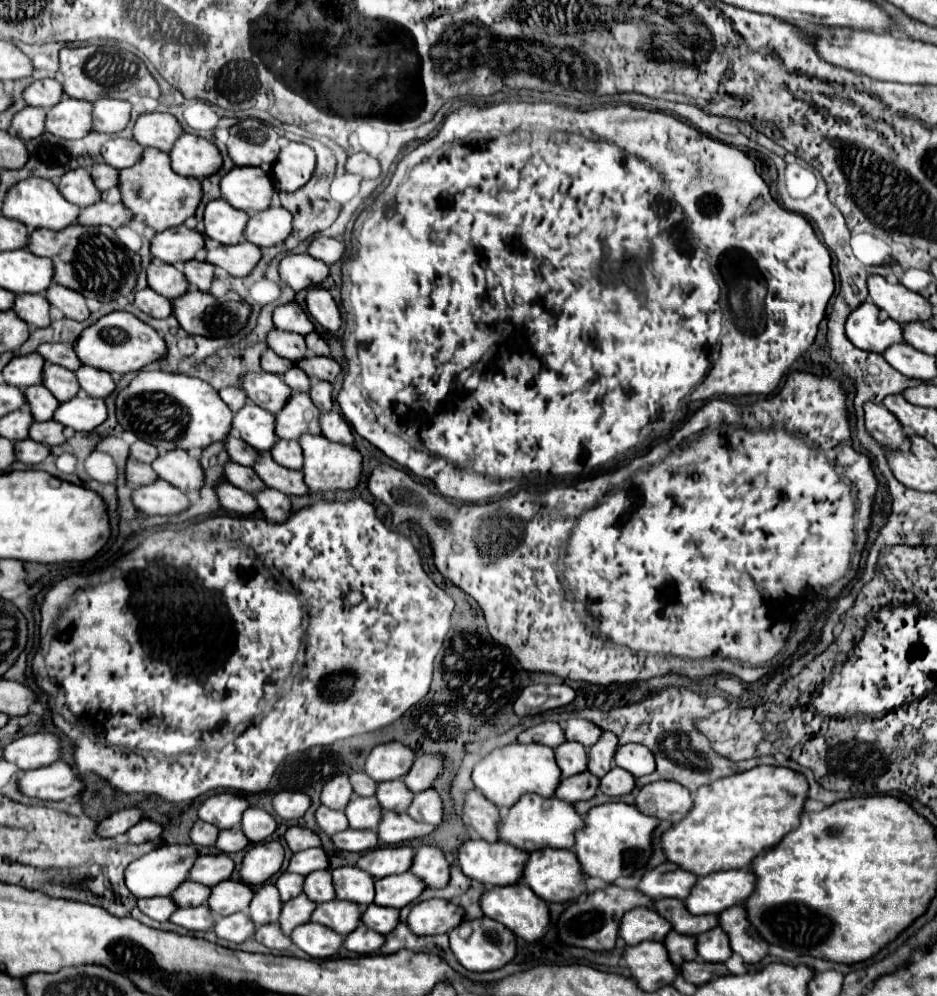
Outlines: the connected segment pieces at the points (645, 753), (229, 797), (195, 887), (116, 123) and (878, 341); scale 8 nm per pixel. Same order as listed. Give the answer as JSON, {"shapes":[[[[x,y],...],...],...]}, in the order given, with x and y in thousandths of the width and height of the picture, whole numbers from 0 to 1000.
{"shapes":[[[[667,747],[661,749],[656,757],[656,767],[673,775],[678,781],[691,779],[699,773],[699,763],[695,759],[695,753],[684,747]]],[[[229,797],[219,803],[219,807],[212,813],[212,821],[229,827],[232,831],[251,831],[255,829],[255,823],[259,821],[259,815],[268,807],[253,797]]],[[[197,884],[187,896],[185,896],[185,904],[191,912],[204,912],[204,910],[215,910],[219,908],[221,900],[225,898],[225,894],[217,888],[210,888],[206,884]]],[[[108,98],[99,104],[99,129],[101,133],[123,135],[129,133],[140,118],[140,104],[133,100]]],[[[923,303],[902,323],[904,339],[919,351],[942,355],[951,345],[964,345],[964,329],[940,315],[934,305]]]]}

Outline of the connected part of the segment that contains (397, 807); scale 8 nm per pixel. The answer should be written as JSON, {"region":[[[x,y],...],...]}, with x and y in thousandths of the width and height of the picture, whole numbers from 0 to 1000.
{"region":[[[417,783],[417,785],[407,785],[402,789],[402,803],[409,809],[409,813],[419,813],[419,815],[432,815],[439,809],[439,799],[441,795],[434,793],[430,783]]]}

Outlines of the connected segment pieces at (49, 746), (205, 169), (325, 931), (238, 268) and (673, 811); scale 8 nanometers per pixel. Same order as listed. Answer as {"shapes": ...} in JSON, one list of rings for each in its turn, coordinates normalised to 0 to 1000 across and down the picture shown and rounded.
{"shapes":[[[[54,735],[25,739],[5,751],[5,763],[14,765],[20,773],[37,773],[57,767],[65,761],[63,741]]],[[[195,135],[187,143],[180,157],[185,163],[185,171],[189,175],[204,177],[210,181],[219,181],[221,177],[227,177],[238,167],[238,159],[232,147],[206,135]]],[[[338,926],[317,930],[311,938],[311,944],[315,950],[319,950],[323,956],[328,956],[336,964],[355,962],[366,952],[366,940],[353,936],[353,932]]],[[[257,243],[251,247],[236,247],[236,249],[221,251],[221,263],[229,265],[229,267],[242,271],[247,277],[255,277],[255,279],[266,277],[279,259],[281,259],[279,249],[268,243]]],[[[697,785],[682,795],[680,811],[691,819],[699,819],[703,823],[716,823],[718,827],[723,827],[725,821],[729,821],[729,817],[737,815],[740,799],[727,787]]]]}

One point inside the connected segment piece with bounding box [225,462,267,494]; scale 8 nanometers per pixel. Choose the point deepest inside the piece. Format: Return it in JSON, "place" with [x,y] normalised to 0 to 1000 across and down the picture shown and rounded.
{"place":[261,480]}

